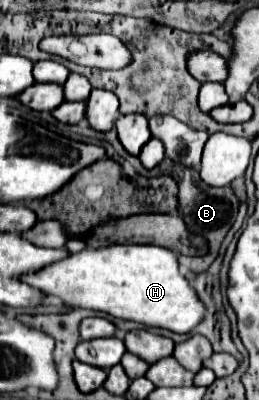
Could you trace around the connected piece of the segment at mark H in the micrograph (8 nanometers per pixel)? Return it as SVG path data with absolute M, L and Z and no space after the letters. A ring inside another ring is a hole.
M112 244L104 248L84 248L32 274L24 274L20 280L42 294L58 296L68 308L98 310L120 320L166 328L178 334L186 334L204 318L202 302L198 302L190 282L178 272L176 252L160 246Z

